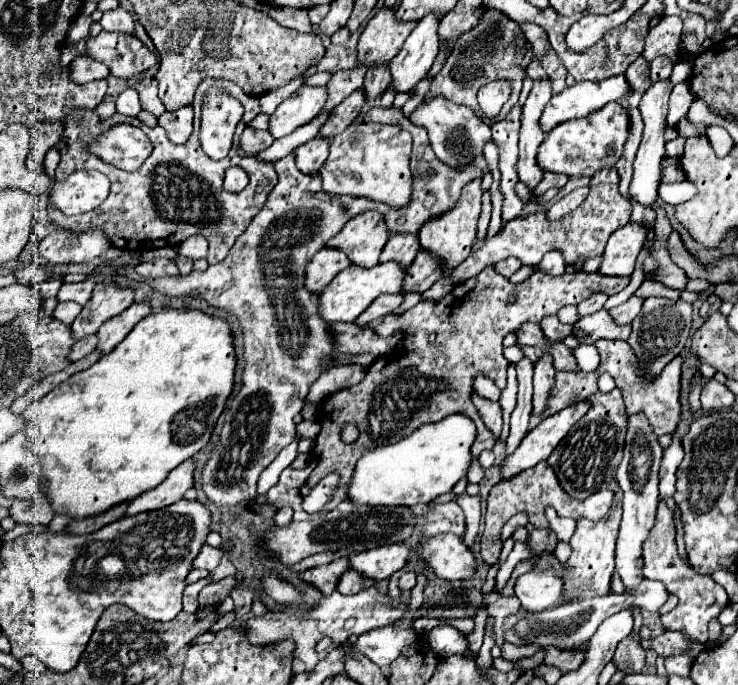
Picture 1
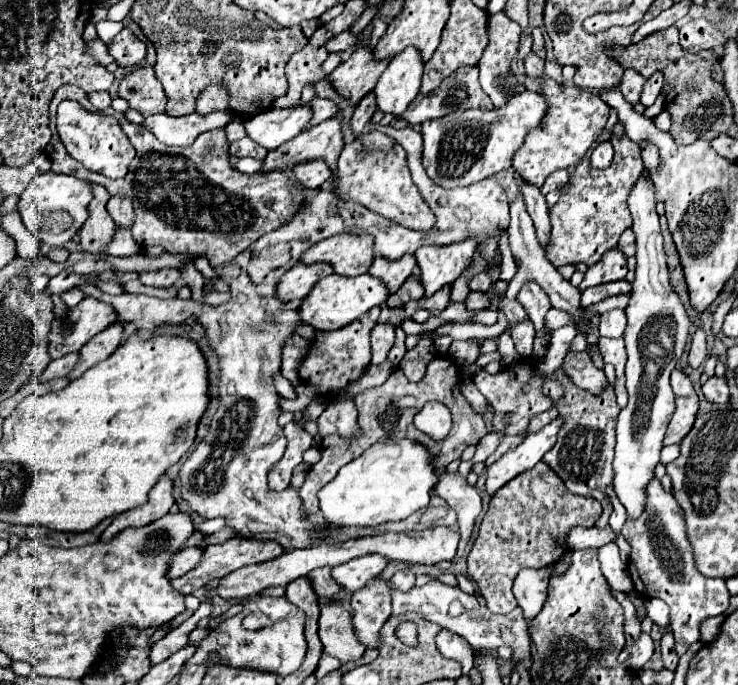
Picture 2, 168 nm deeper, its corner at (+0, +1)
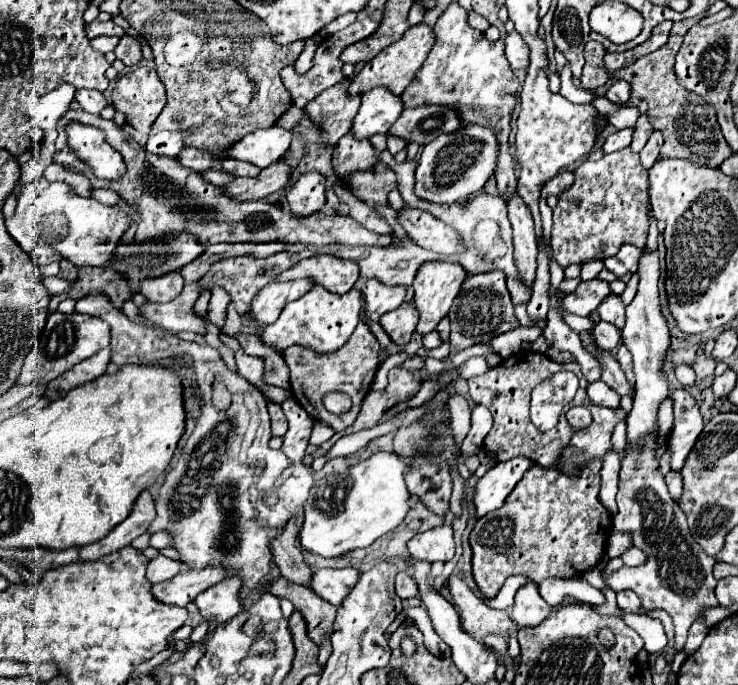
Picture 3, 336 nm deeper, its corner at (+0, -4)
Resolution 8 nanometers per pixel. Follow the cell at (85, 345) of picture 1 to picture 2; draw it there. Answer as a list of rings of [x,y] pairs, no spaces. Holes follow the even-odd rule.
[[[73,352],[73,354],[67,354],[65,358],[49,362],[45,372],[39,374],[37,378],[33,378],[31,382],[45,382],[45,380],[53,380],[53,378],[59,378],[59,376],[67,376],[75,368],[77,358],[79,358],[79,352]]]

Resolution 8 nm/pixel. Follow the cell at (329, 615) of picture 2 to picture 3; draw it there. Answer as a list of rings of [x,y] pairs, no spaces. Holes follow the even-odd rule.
[[[283,577],[269,581],[269,587],[265,587],[271,595],[277,595],[279,599],[287,599],[295,605],[297,611],[301,611],[309,639],[313,639],[317,645],[323,637],[329,637],[333,631],[333,621],[337,609],[331,603],[325,603],[321,597],[317,597],[309,587],[289,583]]]

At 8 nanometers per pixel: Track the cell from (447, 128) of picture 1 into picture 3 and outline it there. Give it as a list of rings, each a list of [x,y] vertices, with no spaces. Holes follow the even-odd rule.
[[[465,125],[453,133],[439,135],[433,143],[425,145],[419,167],[415,171],[415,195],[429,203],[451,205],[467,199],[475,191],[483,189],[495,169],[495,155],[499,143],[493,131],[479,125]]]

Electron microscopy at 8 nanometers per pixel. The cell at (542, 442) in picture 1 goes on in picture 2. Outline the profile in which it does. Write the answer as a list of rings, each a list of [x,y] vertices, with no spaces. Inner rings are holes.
[[[557,416],[539,432],[529,434],[517,448],[509,450],[501,460],[493,462],[487,470],[487,492],[495,494],[497,488],[507,484],[511,478],[533,468],[555,446],[557,434],[561,430],[561,422],[563,418]]]

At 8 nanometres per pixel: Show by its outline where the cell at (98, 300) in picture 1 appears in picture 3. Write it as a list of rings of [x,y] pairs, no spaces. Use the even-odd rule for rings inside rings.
[[[51,313],[41,333],[41,343],[35,347],[35,351],[27,355],[15,385],[31,385],[31,383],[47,385],[49,381],[69,371],[73,365],[89,359],[91,355],[95,355],[107,345],[109,345],[109,325],[105,325],[101,319],[89,317],[89,315],[77,315],[77,313],[71,313],[71,315]]]

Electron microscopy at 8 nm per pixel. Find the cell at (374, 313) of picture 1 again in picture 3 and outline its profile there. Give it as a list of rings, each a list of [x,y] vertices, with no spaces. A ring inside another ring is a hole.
[[[359,323],[355,327],[351,339],[341,349],[337,349],[335,353],[319,355],[315,351],[309,351],[305,347],[297,347],[295,345],[295,347],[289,347],[283,353],[283,359],[289,365],[291,391],[293,391],[293,397],[297,399],[297,403],[301,403],[301,407],[305,407],[305,411],[315,421],[325,421],[335,431],[343,431],[343,429],[347,429],[355,421],[355,417],[357,417],[357,413],[361,409],[361,401],[365,399],[365,395],[367,395],[367,391],[369,391],[369,387],[373,383],[373,377],[375,377],[377,367],[379,367],[379,343],[371,335],[369,327],[365,323]],[[329,391],[343,391],[343,393],[347,393],[353,399],[351,409],[347,413],[339,415],[339,417],[335,417],[329,411],[325,411],[321,399]]]

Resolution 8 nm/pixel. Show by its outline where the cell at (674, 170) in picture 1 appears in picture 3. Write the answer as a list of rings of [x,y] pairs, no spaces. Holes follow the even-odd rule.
[[[639,117],[637,123],[635,123],[635,129],[633,129],[631,149],[633,149],[635,153],[639,153],[639,151],[645,147],[645,143],[647,143],[647,139],[649,139],[651,133],[653,133],[653,129],[651,129],[651,125],[647,123],[647,117]]]

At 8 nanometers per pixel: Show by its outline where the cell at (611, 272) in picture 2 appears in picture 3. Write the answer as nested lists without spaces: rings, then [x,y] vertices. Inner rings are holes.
[[[591,279],[591,281],[581,281],[579,287],[563,297],[563,311],[587,317],[591,311],[597,309],[597,305],[609,295],[609,283]]]

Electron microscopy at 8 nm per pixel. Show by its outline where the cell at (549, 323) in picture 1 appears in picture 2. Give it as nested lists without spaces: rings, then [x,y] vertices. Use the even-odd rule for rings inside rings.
[[[531,282],[531,284],[527,284],[527,286],[521,288],[517,300],[519,300],[521,306],[525,308],[527,316],[531,318],[531,322],[535,324],[535,334],[537,334],[537,338],[549,338],[551,330],[545,328],[545,314],[551,310],[547,294],[545,294],[535,282]]]

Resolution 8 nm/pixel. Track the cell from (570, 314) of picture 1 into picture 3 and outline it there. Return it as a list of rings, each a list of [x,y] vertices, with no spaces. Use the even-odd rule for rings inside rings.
[[[517,327],[513,331],[507,331],[507,333],[499,335],[499,337],[495,337],[489,343],[489,347],[495,353],[499,353],[503,359],[507,359],[507,357],[511,357],[511,355],[515,355],[519,351],[521,343],[525,343],[525,341],[533,343],[539,335],[541,335],[541,331],[537,331],[535,327],[531,327],[531,329],[529,327]]]

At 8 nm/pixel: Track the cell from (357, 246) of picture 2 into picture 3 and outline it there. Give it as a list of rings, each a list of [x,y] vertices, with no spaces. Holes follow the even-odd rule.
[[[317,255],[311,259],[303,259],[291,269],[277,275],[277,281],[291,281],[291,279],[313,279],[315,285],[325,287],[331,293],[343,295],[353,289],[355,281],[359,279],[359,267],[355,261],[337,259],[333,255]]]

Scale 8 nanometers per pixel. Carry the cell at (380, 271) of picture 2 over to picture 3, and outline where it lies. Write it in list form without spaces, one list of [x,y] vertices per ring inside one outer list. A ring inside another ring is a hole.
[[[367,279],[361,285],[361,291],[365,295],[365,315],[371,321],[379,321],[381,315],[387,311],[397,309],[405,299],[405,287],[387,287],[379,283],[377,279]]]

